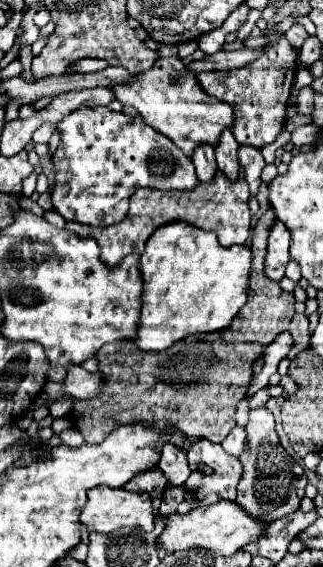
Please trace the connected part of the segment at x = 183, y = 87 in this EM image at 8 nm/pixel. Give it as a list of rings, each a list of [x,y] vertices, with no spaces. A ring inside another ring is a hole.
[[[178,56],[158,58],[148,72],[134,74],[132,82],[114,84],[110,90],[114,92],[116,100],[120,100],[124,106],[136,108],[148,126],[168,136],[186,156],[192,156],[198,144],[216,144],[220,132],[224,128],[232,128],[232,106],[216,100],[214,96],[208,96],[200,84],[196,84],[194,72],[190,72]]]

